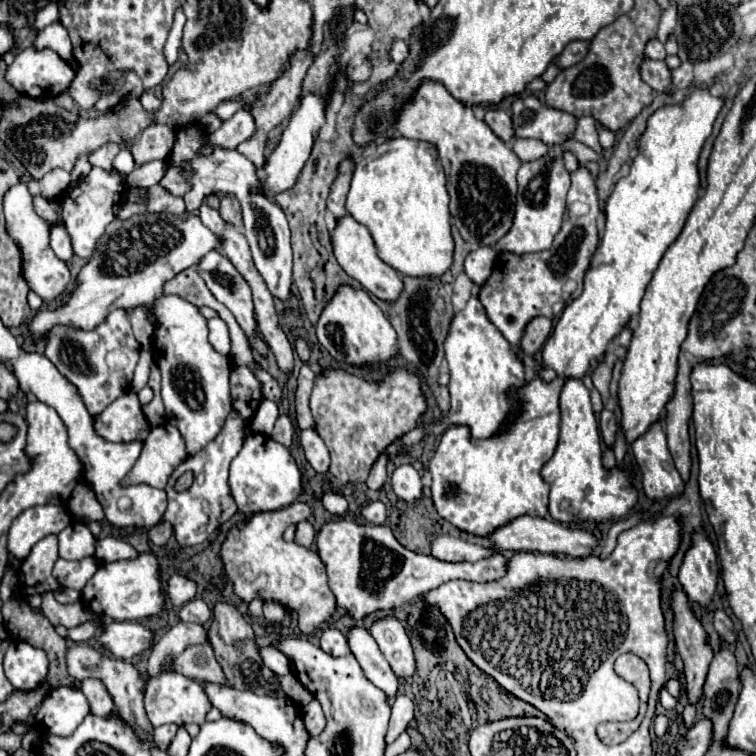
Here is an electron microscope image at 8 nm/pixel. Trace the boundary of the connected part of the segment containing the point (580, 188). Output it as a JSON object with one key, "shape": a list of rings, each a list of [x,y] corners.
{"shape":[[[586,166],[572,172],[572,188],[568,192],[568,216],[564,218],[562,230],[556,236],[550,250],[534,254],[508,254],[502,252],[496,260],[492,276],[480,290],[480,302],[486,308],[488,320],[500,330],[500,334],[518,346],[530,320],[536,316],[556,318],[584,286],[584,274],[590,268],[592,256],[600,244],[598,236],[598,190],[596,178]]]}

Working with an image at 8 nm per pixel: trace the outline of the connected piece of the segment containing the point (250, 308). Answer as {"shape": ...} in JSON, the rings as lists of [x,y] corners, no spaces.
{"shape":[[[212,250],[212,252],[208,252],[208,256],[204,256],[204,260],[196,266],[196,270],[198,270],[198,274],[204,278],[206,286],[208,286],[210,292],[214,294],[214,298],[216,298],[218,302],[222,302],[222,304],[234,314],[236,322],[240,324],[240,328],[244,330],[244,334],[246,334],[246,338],[248,338],[250,348],[252,348],[260,358],[266,358],[268,352],[270,352],[270,348],[268,348],[268,344],[264,342],[262,334],[258,332],[258,322],[256,322],[254,302],[252,302],[252,290],[250,290],[248,282],[242,278],[242,274],[236,270],[236,266],[234,266],[226,256],[222,256],[218,250]]]}

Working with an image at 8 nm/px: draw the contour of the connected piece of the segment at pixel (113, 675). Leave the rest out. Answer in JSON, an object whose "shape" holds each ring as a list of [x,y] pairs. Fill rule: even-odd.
{"shape":[[[72,644],[66,652],[66,662],[68,662],[68,672],[70,676],[78,678],[78,680],[86,680],[86,678],[96,678],[100,680],[108,694],[112,696],[116,710],[120,712],[122,720],[132,728],[134,736],[138,740],[150,740],[152,738],[152,724],[146,718],[144,712],[144,702],[142,702],[142,680],[140,674],[136,670],[136,666],[124,662],[124,660],[116,660],[116,658],[108,658],[104,654],[100,654],[98,650],[86,646],[86,644]]]}

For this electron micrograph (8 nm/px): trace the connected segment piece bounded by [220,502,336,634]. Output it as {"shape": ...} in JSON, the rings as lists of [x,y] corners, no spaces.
{"shape":[[[294,502],[274,512],[254,514],[244,528],[230,528],[220,556],[224,562],[224,574],[244,602],[250,602],[256,594],[264,600],[278,600],[282,606],[298,614],[300,632],[312,634],[332,618],[336,612],[336,600],[328,588],[328,574],[318,552],[282,538],[286,527],[299,522],[299,516],[310,516],[310,508],[304,502]]]}

